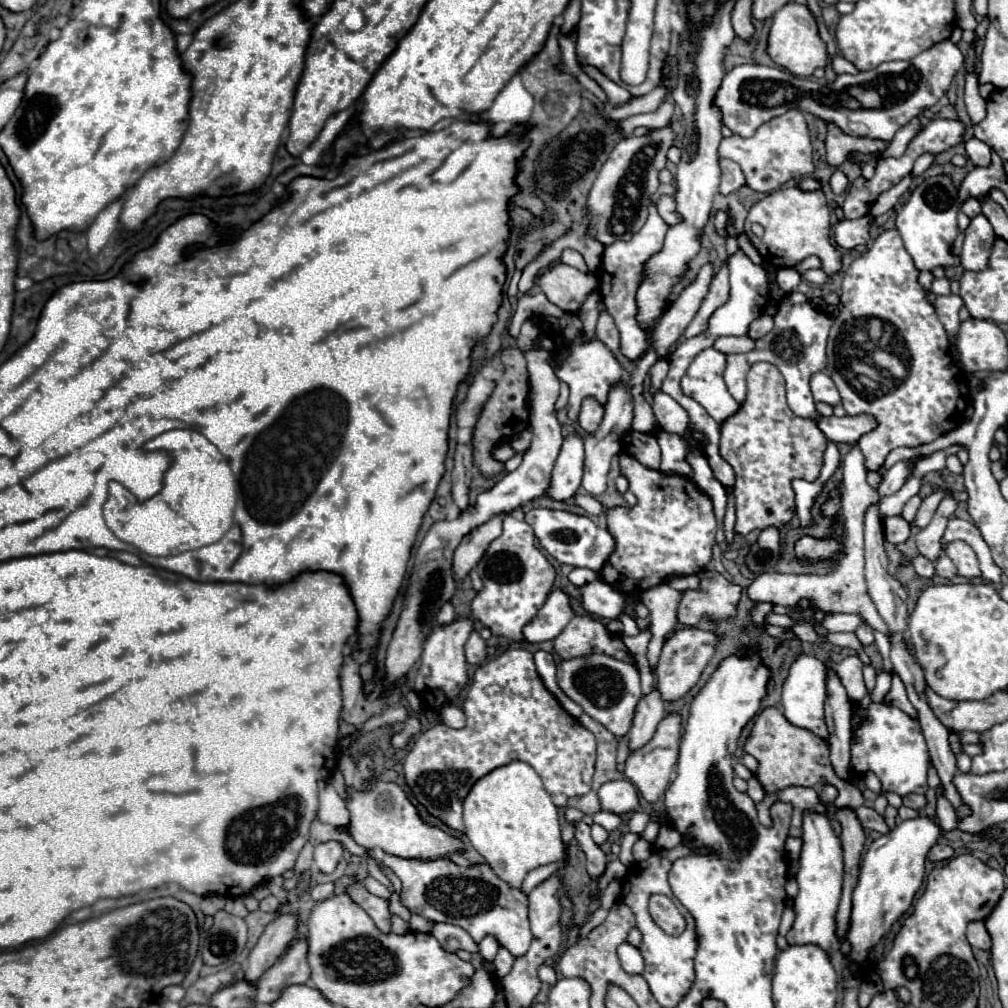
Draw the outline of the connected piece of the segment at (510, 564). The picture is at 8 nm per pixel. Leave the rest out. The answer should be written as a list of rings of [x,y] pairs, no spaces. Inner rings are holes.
[[[507,515],[503,521],[503,535],[489,545],[487,553],[477,565],[477,573],[481,575],[485,589],[477,593],[471,603],[473,619],[489,627],[493,635],[525,643],[523,627],[545,605],[549,591],[555,585],[555,567],[537,549],[533,527],[527,525],[523,519]]]

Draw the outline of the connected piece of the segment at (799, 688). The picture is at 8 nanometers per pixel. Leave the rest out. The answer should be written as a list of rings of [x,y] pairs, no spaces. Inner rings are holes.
[[[803,655],[791,665],[789,677],[783,683],[783,695],[781,695],[785,719],[791,725],[807,729],[825,741],[829,741],[829,731],[825,725],[825,713],[823,713],[823,703],[827,697],[827,677],[829,677],[829,671],[827,671],[823,661],[809,657],[809,655]]]

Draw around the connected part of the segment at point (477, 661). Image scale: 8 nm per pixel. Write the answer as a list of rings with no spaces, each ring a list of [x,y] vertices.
[[[473,631],[465,643],[465,657],[467,657],[467,663],[471,665],[481,665],[487,657],[487,645],[477,631]]]

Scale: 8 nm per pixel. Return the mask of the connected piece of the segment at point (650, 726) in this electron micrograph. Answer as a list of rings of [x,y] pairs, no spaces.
[[[653,691],[651,695],[647,695],[639,701],[639,707],[635,709],[633,727],[629,731],[629,741],[627,741],[631,753],[635,753],[637,749],[641,749],[643,745],[647,745],[653,739],[657,725],[663,719],[663,705],[665,705],[665,701],[661,699],[661,695],[657,691]]]

